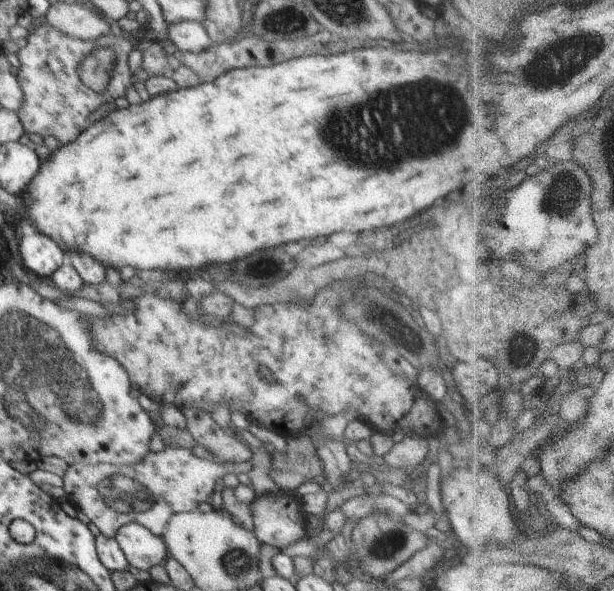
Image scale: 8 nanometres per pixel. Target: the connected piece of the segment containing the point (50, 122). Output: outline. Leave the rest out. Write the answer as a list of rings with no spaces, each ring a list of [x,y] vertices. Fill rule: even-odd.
[[[41,21],[40,27],[34,29],[32,35],[27,36],[21,43],[16,55],[20,61],[16,79],[24,93],[24,101],[16,113],[24,126],[25,133],[38,133],[43,138],[50,135],[50,137],[56,137],[61,145],[72,143],[86,127],[89,127],[90,113],[94,113],[104,103],[114,102],[118,97],[125,97],[126,89],[132,85],[128,62],[132,48],[133,45],[130,41],[126,41],[124,36],[114,37],[109,33],[101,40],[82,41]],[[102,45],[114,50],[116,62],[106,89],[103,93],[97,93],[81,81],[77,69],[87,54]]]

